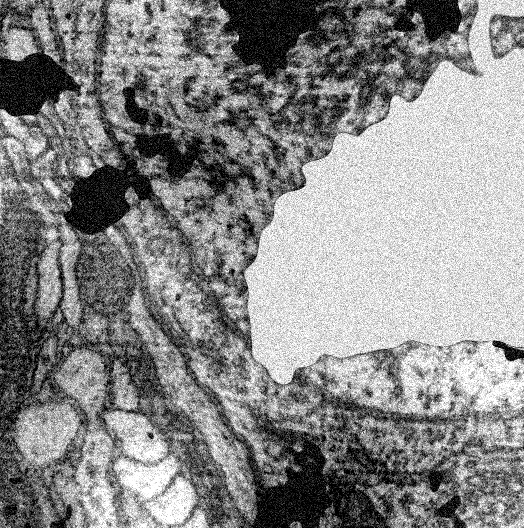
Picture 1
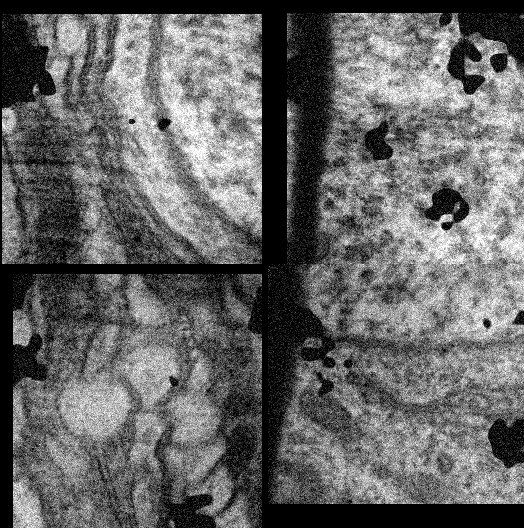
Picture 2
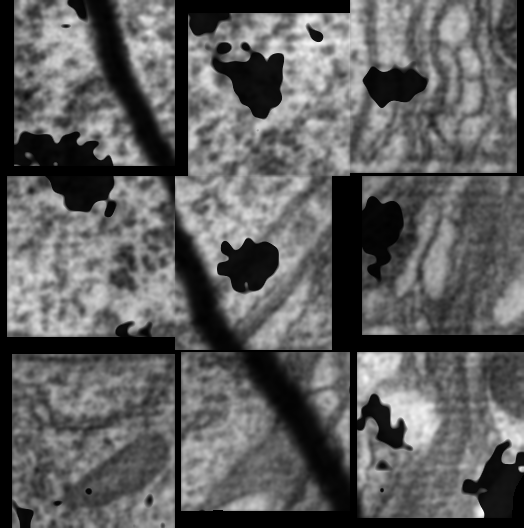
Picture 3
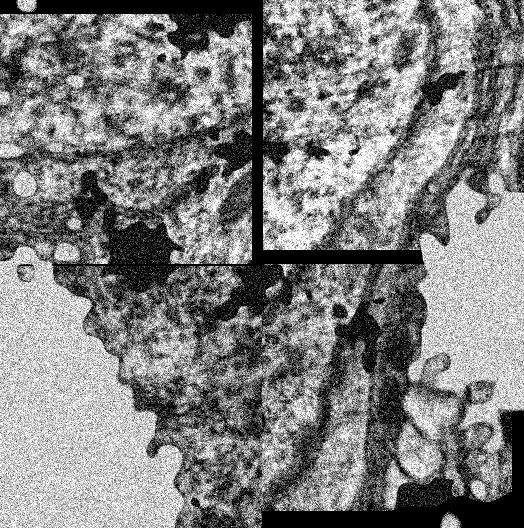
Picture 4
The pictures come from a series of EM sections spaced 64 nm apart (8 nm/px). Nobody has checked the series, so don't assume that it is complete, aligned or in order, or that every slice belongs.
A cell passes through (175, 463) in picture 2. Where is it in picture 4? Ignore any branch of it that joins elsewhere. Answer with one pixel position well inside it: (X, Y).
(428, 412)

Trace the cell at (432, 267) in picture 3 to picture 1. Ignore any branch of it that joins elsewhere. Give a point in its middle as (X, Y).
(51, 283)

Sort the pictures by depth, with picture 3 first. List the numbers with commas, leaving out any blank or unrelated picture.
3, 1, 2, 4

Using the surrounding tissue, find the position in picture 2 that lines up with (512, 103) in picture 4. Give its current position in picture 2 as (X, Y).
(84, 159)

